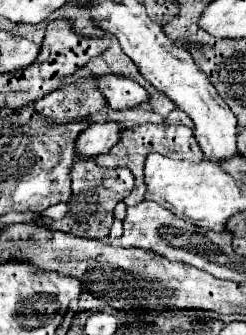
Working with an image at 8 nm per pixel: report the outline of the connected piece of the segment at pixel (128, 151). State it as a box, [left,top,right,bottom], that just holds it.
[95,124,203,206]

